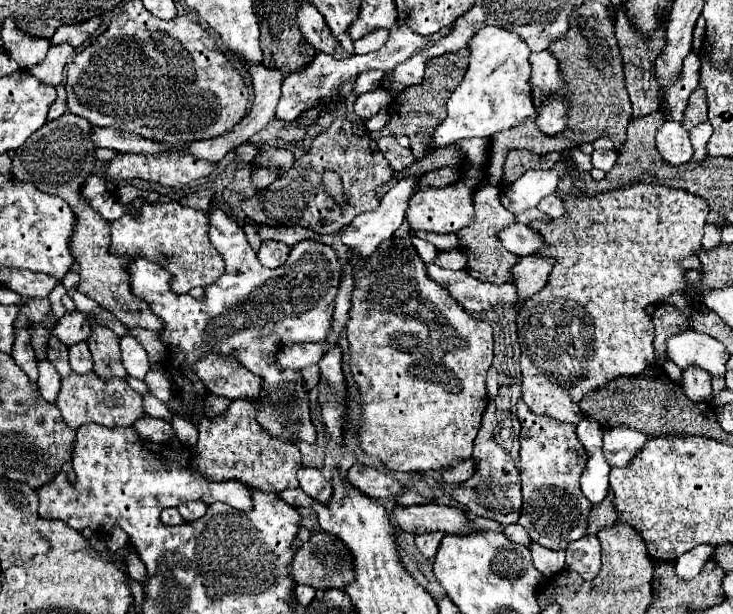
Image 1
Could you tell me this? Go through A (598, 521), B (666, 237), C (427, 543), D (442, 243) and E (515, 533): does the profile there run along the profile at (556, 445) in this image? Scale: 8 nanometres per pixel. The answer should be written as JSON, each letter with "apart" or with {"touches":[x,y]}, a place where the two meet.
{"A":{"touches":[587,520]},"B":{"touches":[546,414]},"C":"apart","D":"apart","E":{"touches":[525,530]}}

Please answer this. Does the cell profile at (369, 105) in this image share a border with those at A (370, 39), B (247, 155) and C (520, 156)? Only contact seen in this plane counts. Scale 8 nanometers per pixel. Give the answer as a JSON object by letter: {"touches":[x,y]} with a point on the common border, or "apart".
{"A":"apart","B":"apart","C":"apart"}

